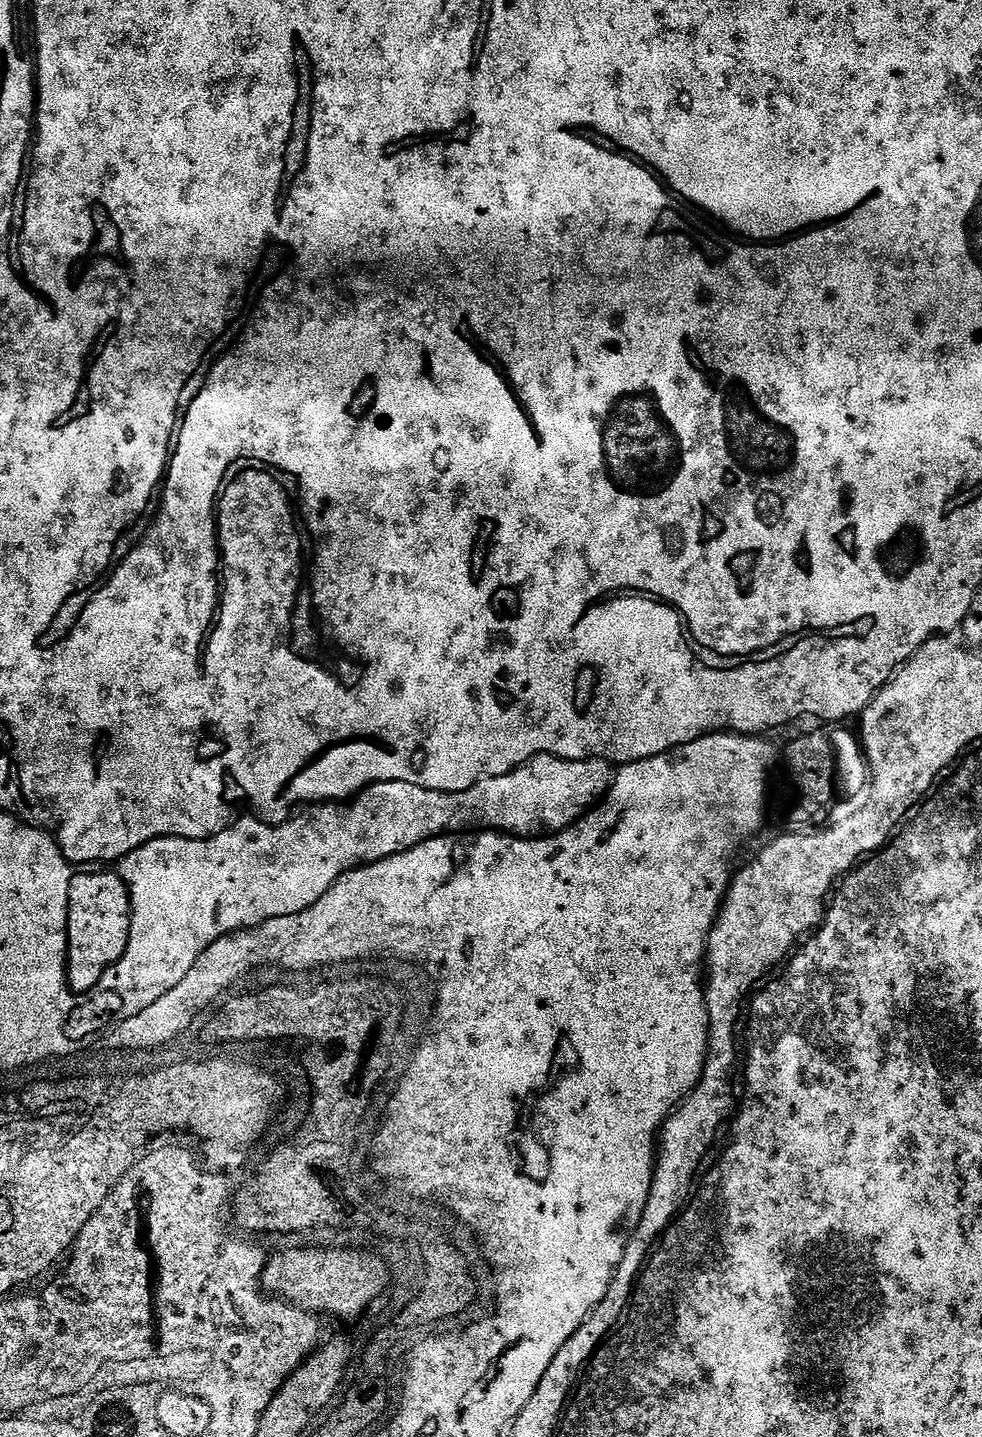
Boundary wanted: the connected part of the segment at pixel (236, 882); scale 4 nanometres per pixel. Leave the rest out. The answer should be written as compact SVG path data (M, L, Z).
M535 756L534 759L527 760L525 764L510 770L506 774L479 780L474 786L470 786L470 790L462 790L461 792L426 790L422 786L410 786L410 782L382 782L381 784L369 784L363 792L356 793L347 802L313 802L311 804L298 802L294 809L294 815L287 820L283 820L280 824L268 824L255 814L244 814L209 840L187 840L181 836L157 836L156 839L146 842L141 848L134 850L129 856L119 861L120 873L126 882L126 886L130 888L130 898L132 899L131 923L128 926L131 931L131 939L127 947L128 953L123 961L117 967L103 974L103 977L116 990L116 994L122 994L122 996L128 998L128 1010L137 1016L142 1014L142 1010L146 1010L146 1006L154 1006L154 1002L158 1002L158 998L162 998L167 992L174 990L174 986L178 986L178 982L182 982L182 978L185 974L188 974L193 961L196 961L209 945L215 942L238 942L246 928L257 928L258 925L270 918L282 918L286 914L298 914L302 910L306 910L306 906L314 906L314 902L318 902L319 898L322 898L322 895L330 890L330 886L347 872L352 872L364 864L373 864L379 860L385 860L394 854L402 854L435 836L447 836L454 832L495 830L525 838L539 838L550 836L554 832L561 832L564 828L570 828L574 821L580 819L585 812L597 803L598 798L603 797L604 793L612 786L613 775L613 765L607 760L563 760L557 756Z

